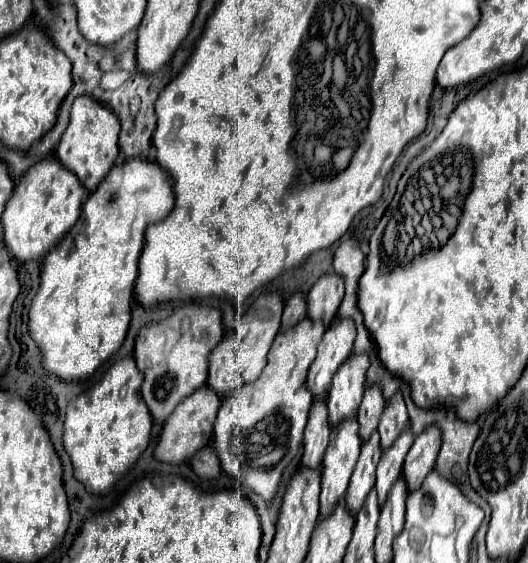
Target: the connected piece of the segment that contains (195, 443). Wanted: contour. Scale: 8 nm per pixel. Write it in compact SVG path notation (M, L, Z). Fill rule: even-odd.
M207 385L197 389L195 393L191 393L191 397L187 397L185 401L181 401L179 407L175 409L175 413L171 413L171 417L163 425L163 433L161 433L159 445L155 449L155 457L165 463L183 463L195 451L205 447L211 441L219 405L221 405L221 397Z

